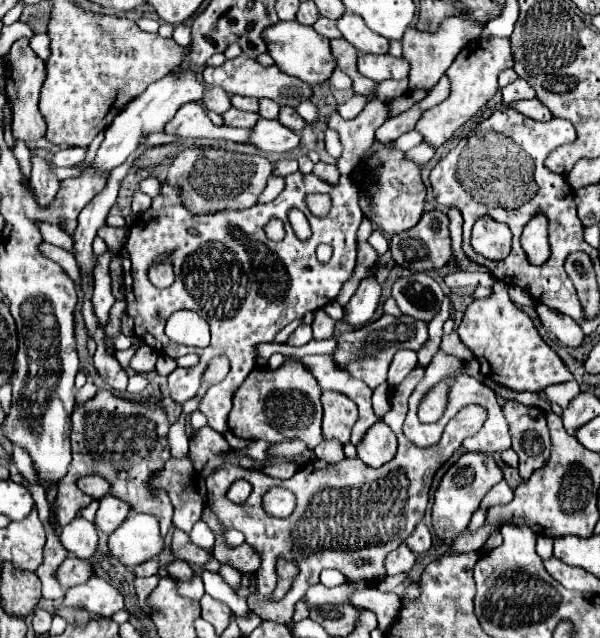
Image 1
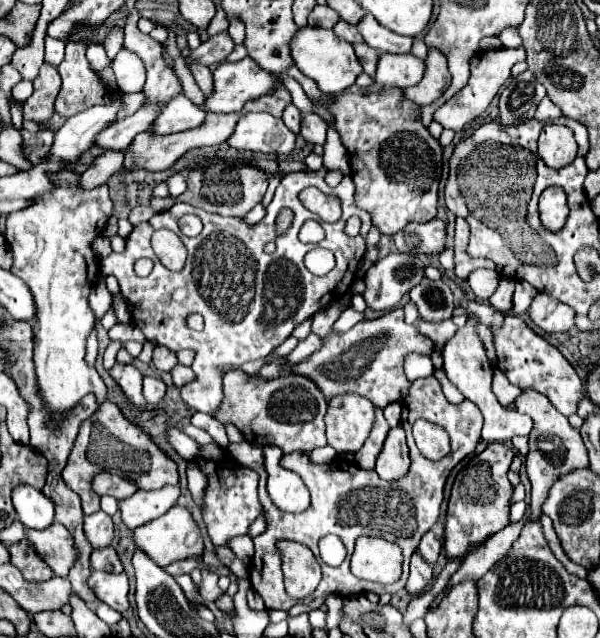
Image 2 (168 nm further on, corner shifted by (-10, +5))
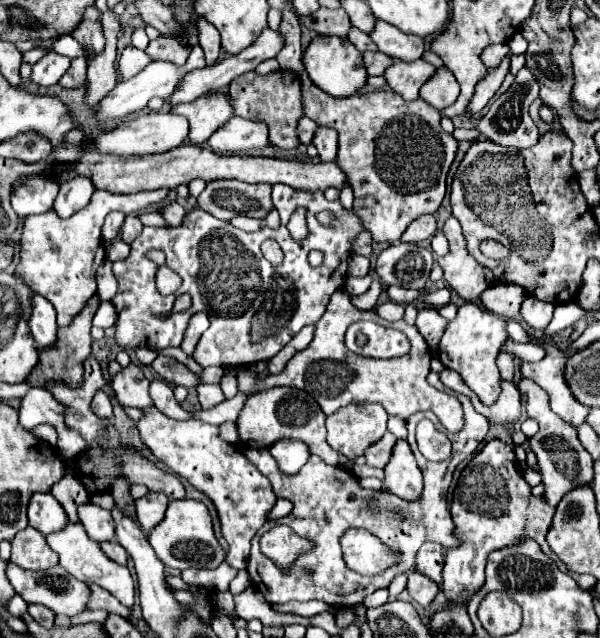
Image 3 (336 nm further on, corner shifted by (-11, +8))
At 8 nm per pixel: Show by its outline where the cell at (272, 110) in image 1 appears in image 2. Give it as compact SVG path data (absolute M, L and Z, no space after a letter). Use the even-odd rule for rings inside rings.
M289 105L287 109L285 109L285 113L283 113L283 123L295 133L295 135L299 135L299 127L301 127L301 113L299 113L299 109L295 107L295 105Z

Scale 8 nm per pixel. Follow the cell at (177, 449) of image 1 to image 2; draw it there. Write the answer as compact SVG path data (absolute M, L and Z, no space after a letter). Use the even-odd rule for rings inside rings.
M179 485L161 487L155 491L139 489L129 499L119 501L119 511L121 511L123 523L129 529L141 527L141 525L161 517L169 507L173 507L177 503L177 497L179 497Z

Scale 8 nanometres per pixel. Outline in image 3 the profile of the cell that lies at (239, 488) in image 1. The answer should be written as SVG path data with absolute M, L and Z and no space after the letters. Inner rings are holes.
M156 408L144 410L144 418L138 422L142 442L152 454L170 466L176 474L186 478L196 490L204 492L216 506L220 518L222 536L228 542L226 562L236 570L244 570L248 564L250 540L266 524L266 512L274 506L276 496L270 482L258 472L258 468L246 460L246 456L232 444L220 438L220 428L202 420L178 422Z

